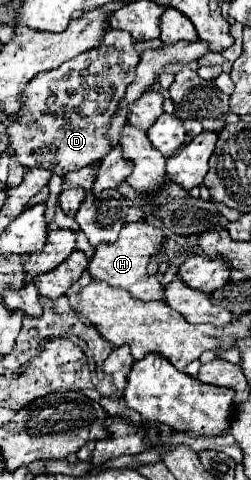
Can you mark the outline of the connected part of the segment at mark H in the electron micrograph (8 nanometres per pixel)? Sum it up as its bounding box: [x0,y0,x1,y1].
[88,223,166,301]

